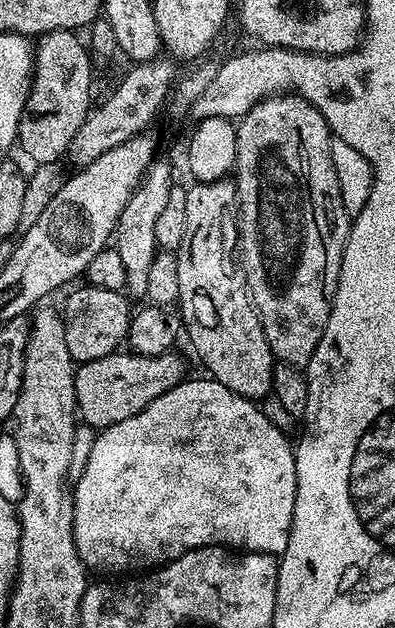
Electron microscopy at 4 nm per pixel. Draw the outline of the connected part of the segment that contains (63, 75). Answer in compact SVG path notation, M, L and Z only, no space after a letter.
M56 29L50 33L43 33L35 41L33 54L33 86L29 88L29 98L17 128L19 149L22 149L33 161L41 165L49 165L66 156L71 139L75 139L75 131L84 123L85 116L91 108L89 88L93 85L93 65L90 50L86 42L80 41L78 34L71 29Z

